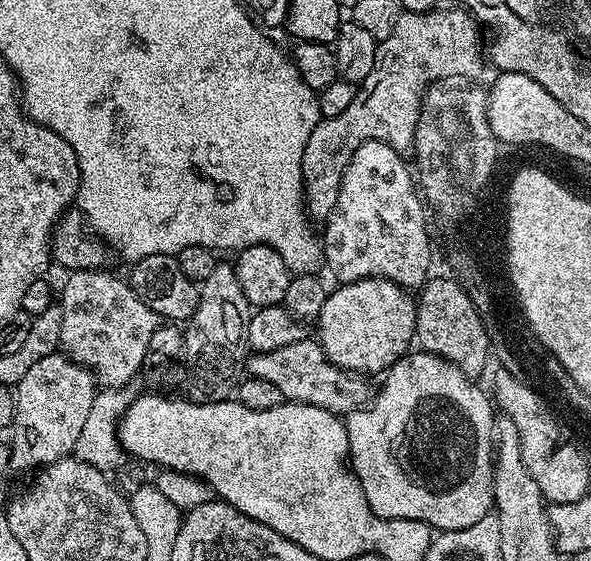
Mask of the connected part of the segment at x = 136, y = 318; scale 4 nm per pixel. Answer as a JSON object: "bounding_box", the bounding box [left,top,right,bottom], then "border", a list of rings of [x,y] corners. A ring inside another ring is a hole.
{"bounding_box":[58,270,162,388],"border":[[[76,270],[71,271],[67,276],[67,280],[58,296],[58,305],[61,308],[61,349],[69,355],[74,362],[80,363],[82,366],[88,367],[95,376],[95,381],[101,387],[118,388],[124,386],[134,377],[139,375],[139,372],[143,369],[146,361],[146,354],[148,350],[148,343],[152,340],[152,335],[162,325],[162,319],[159,314],[153,312],[138,296],[135,294],[135,290],[123,277],[122,279],[108,273],[108,270]]]}

